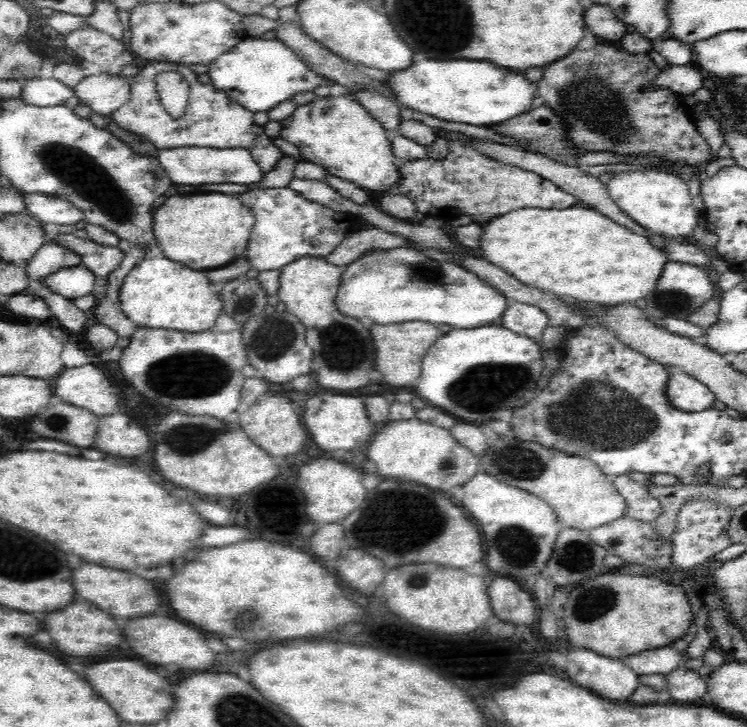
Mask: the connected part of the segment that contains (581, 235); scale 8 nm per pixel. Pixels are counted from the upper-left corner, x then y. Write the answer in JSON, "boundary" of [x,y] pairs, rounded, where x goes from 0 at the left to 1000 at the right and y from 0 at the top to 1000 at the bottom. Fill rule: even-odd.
{"boundary":[[[771,281],[768,283],[747,289],[747,287],[723,287],[723,286],[701,286],[675,294],[667,300],[661,300],[659,305],[653,305],[648,312],[648,325],[645,325],[645,340],[651,345],[651,355],[655,360],[677,374],[691,380],[696,387],[710,392],[711,395],[731,396],[739,399],[748,410],[766,409],[776,411],[786,417],[809,417],[814,420],[830,417],[849,417],[855,410],[863,410],[870,404],[888,380],[889,371],[898,360],[894,345],[885,343],[885,338],[873,329],[865,327],[859,323],[847,320],[846,316],[837,311],[830,311],[830,307],[822,305],[818,300],[798,292],[798,289],[784,283]]]}

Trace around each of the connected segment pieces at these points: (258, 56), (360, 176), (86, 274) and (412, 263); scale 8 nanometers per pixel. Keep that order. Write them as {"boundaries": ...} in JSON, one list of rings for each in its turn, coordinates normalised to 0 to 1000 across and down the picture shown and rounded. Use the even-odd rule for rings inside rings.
{"boundaries":[[[[347,50],[324,54],[303,74],[289,80],[277,100],[284,117],[337,154],[361,154],[399,129],[431,121],[438,110],[436,103],[418,96],[372,54],[357,55]]],[[[461,132],[423,133],[418,140],[399,146],[399,151],[378,169],[378,190],[399,201],[407,220],[495,265],[530,263],[530,256],[541,248],[529,219],[523,187],[483,143]]],[[[112,366],[82,369],[71,376],[59,378],[54,385],[55,393],[99,414],[107,407],[120,404],[127,378]]],[[[544,341],[544,344],[501,347],[485,356],[462,370],[450,414],[461,431],[490,443],[527,444],[565,440],[578,446],[602,446],[605,451],[648,448],[671,440],[684,415],[675,403],[624,370],[578,359],[556,344]]]]}

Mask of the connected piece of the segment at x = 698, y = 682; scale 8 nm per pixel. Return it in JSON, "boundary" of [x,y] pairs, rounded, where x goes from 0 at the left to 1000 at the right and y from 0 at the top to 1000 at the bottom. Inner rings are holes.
{"boundary":[[[918,904],[909,908],[904,922],[893,928],[893,944],[900,960],[908,966],[929,966],[946,955],[946,935],[941,923],[924,922],[916,915]]]}

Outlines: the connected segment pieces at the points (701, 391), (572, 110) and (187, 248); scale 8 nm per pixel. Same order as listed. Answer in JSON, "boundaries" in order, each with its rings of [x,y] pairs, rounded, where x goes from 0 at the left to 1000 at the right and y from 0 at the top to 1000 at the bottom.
{"boundaries":[[[[918,510],[898,514],[894,523],[894,549],[904,561],[920,567],[944,567],[963,558],[950,532]]],[[[799,59],[788,69],[768,69],[760,80],[726,98],[720,129],[727,147],[747,162],[752,191],[771,209],[806,209],[822,217],[884,217],[892,223],[941,231],[964,223],[953,201],[933,180],[926,149],[878,114],[882,94],[869,77],[841,74],[823,61]]],[[[278,264],[265,270],[230,270],[209,287],[202,303],[205,327],[217,352],[241,360],[257,371],[274,374],[301,369],[327,351],[341,307],[339,294],[321,278],[317,267],[295,267],[295,264]]]]}

